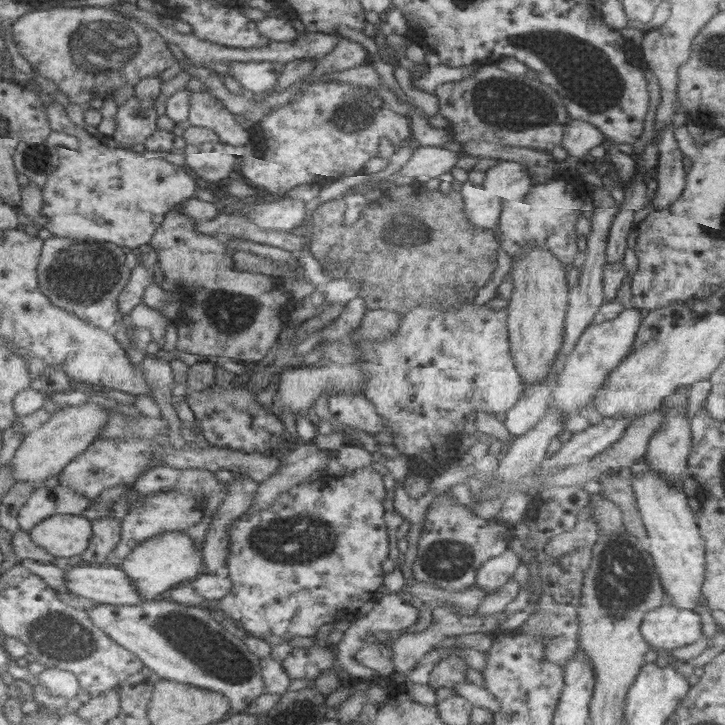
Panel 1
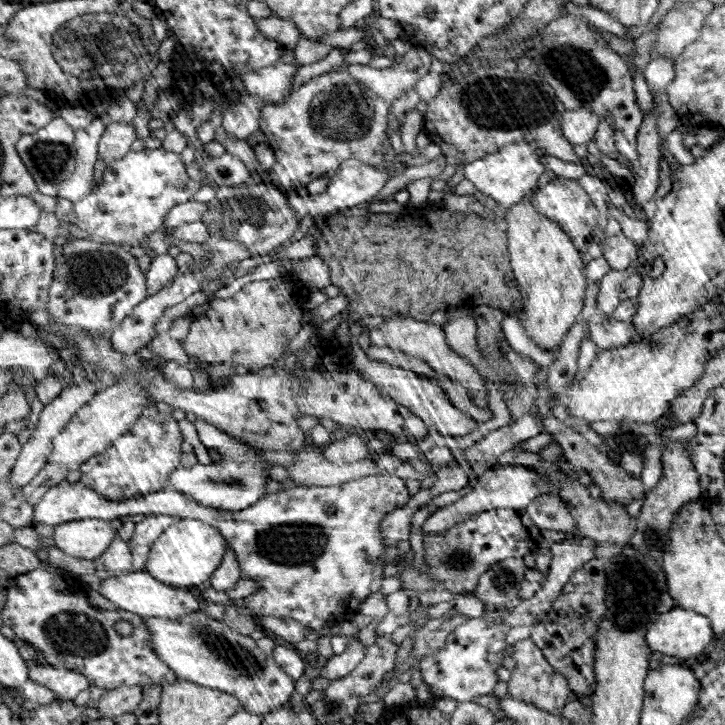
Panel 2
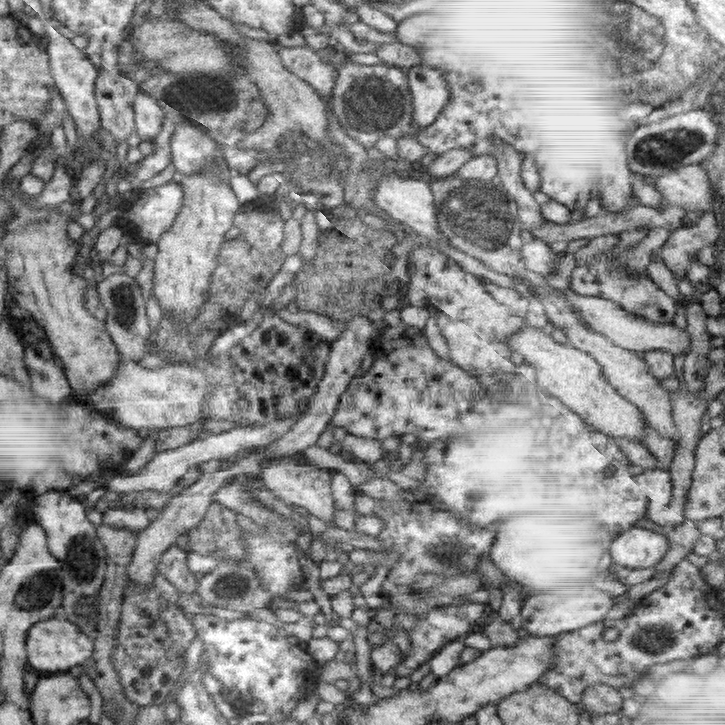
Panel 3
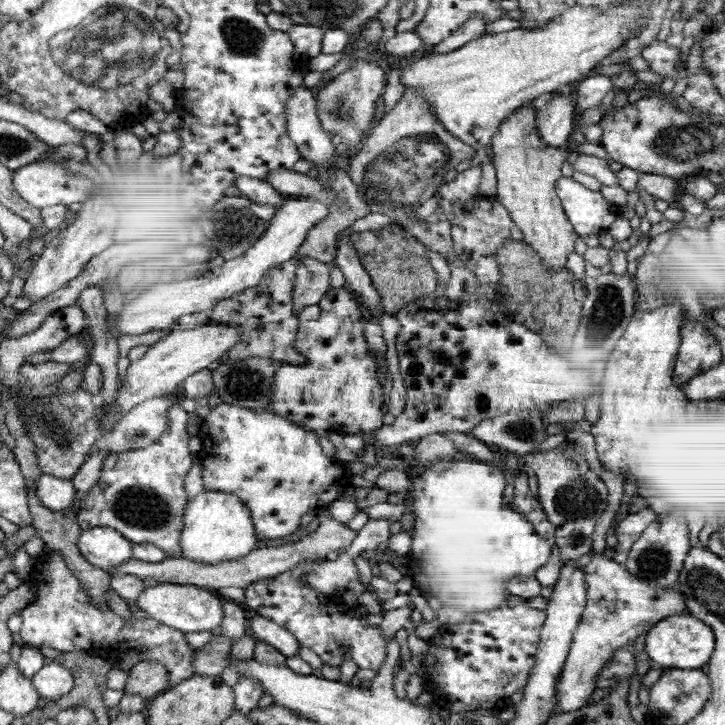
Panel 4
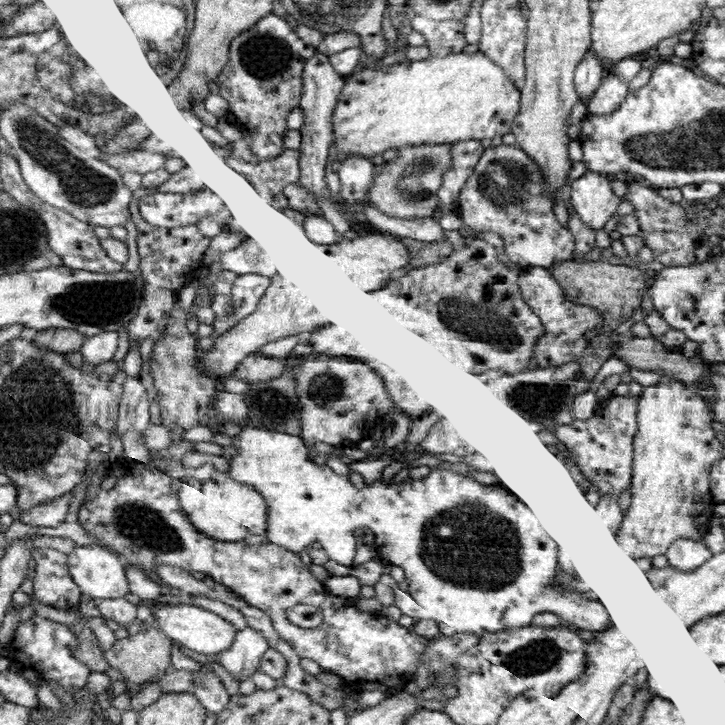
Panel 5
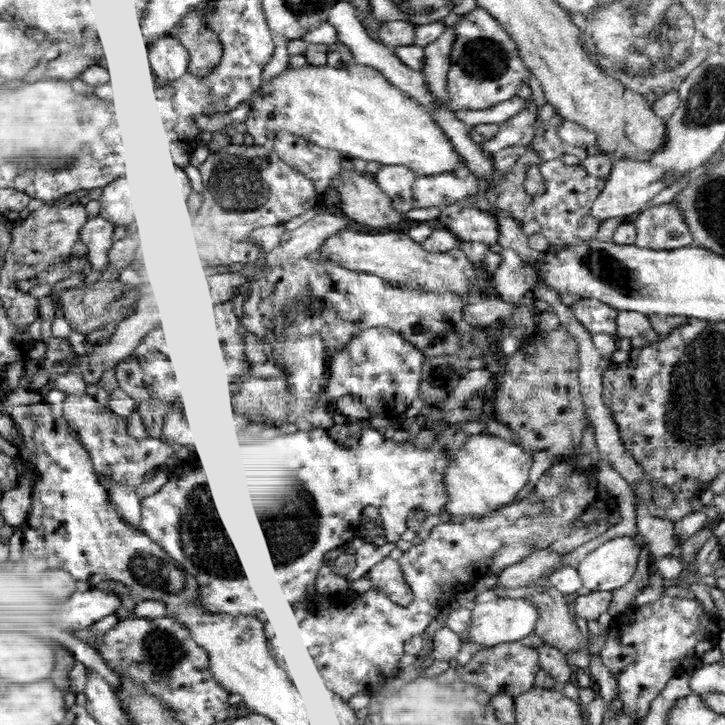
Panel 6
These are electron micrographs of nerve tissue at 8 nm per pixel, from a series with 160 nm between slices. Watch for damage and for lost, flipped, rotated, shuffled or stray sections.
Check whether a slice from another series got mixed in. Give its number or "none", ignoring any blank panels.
none

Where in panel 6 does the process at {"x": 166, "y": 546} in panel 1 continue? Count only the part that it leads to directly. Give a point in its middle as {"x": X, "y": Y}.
{"x": 488, "y": 474}

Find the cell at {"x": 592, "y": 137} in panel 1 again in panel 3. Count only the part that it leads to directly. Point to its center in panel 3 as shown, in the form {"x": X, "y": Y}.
{"x": 149, "y": 117}

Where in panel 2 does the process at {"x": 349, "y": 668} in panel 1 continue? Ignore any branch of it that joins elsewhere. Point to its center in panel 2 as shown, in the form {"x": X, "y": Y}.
{"x": 397, "y": 614}

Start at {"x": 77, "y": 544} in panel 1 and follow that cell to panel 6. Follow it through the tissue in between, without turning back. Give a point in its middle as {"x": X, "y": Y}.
{"x": 611, "y": 567}

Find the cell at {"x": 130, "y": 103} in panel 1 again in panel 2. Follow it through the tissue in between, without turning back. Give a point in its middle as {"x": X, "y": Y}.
{"x": 115, "y": 143}

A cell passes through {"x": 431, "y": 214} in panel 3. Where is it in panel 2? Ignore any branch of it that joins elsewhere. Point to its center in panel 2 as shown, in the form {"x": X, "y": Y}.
{"x": 353, "y": 183}

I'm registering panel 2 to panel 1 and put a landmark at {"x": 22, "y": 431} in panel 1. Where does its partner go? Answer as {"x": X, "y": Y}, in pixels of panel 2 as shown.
{"x": 33, "y": 432}

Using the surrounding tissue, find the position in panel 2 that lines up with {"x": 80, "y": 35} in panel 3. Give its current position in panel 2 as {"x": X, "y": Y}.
{"x": 635, "y": 42}

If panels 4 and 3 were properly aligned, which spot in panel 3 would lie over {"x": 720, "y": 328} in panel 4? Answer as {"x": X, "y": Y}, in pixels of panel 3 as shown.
{"x": 13, "y": 335}

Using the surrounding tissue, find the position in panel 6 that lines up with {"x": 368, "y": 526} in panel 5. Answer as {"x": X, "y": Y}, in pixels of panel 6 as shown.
{"x": 363, "y": 501}

